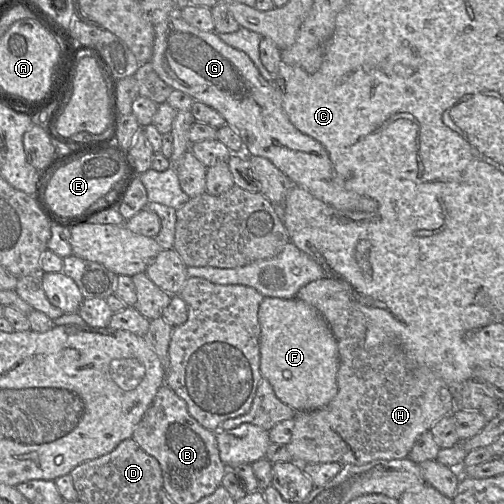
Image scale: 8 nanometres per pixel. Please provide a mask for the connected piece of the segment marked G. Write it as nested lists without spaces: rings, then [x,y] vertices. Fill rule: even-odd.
[[[178,14],[155,24],[154,31],[150,63],[155,72],[173,89],[216,110],[240,135],[246,153],[268,159],[297,186],[338,210],[377,209],[374,199],[345,187],[321,143],[294,127],[283,108],[279,90],[272,81],[263,78],[246,53],[227,45],[215,31],[201,31]]]

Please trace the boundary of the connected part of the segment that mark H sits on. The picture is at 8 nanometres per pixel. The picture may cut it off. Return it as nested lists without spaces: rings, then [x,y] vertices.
[[[331,277],[315,280],[303,286],[295,298],[316,308],[327,322],[337,341],[339,367],[336,377],[338,392],[333,400],[323,408],[297,412],[293,417],[292,437],[286,445],[292,462],[300,465],[337,462],[343,466],[408,458],[418,437],[456,409],[452,390],[428,367],[409,366],[402,348],[396,342],[386,341],[373,348],[365,347],[367,320],[346,281]]]

